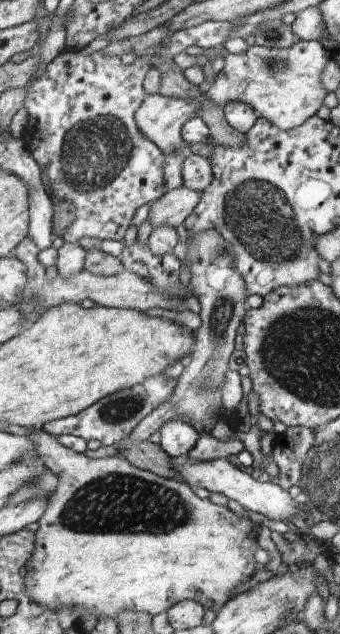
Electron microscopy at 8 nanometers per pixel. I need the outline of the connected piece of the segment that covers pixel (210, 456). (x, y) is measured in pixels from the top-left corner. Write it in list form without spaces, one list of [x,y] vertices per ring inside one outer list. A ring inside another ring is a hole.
[[[212,434],[201,435],[198,444],[189,452],[190,458],[196,462],[214,462],[214,460],[226,459],[234,453],[244,450],[244,444],[236,434],[230,434],[232,441],[222,441]]]

